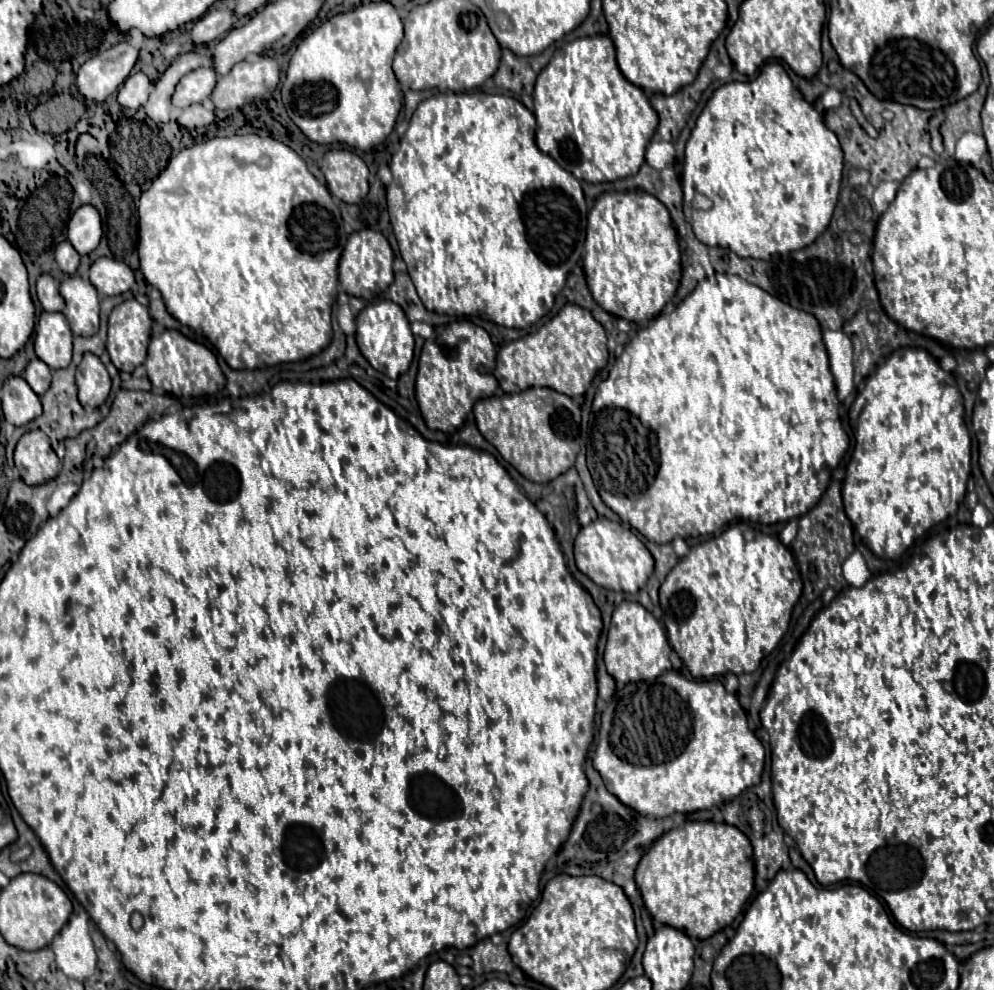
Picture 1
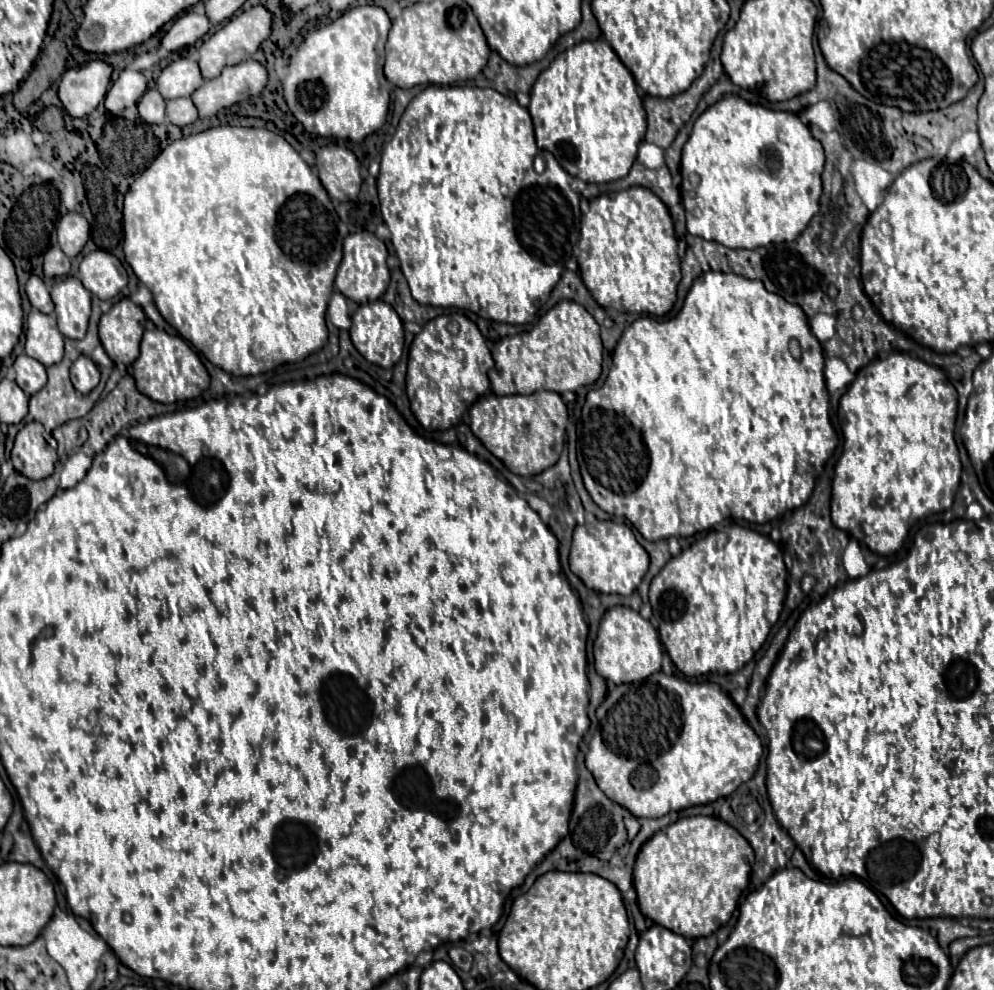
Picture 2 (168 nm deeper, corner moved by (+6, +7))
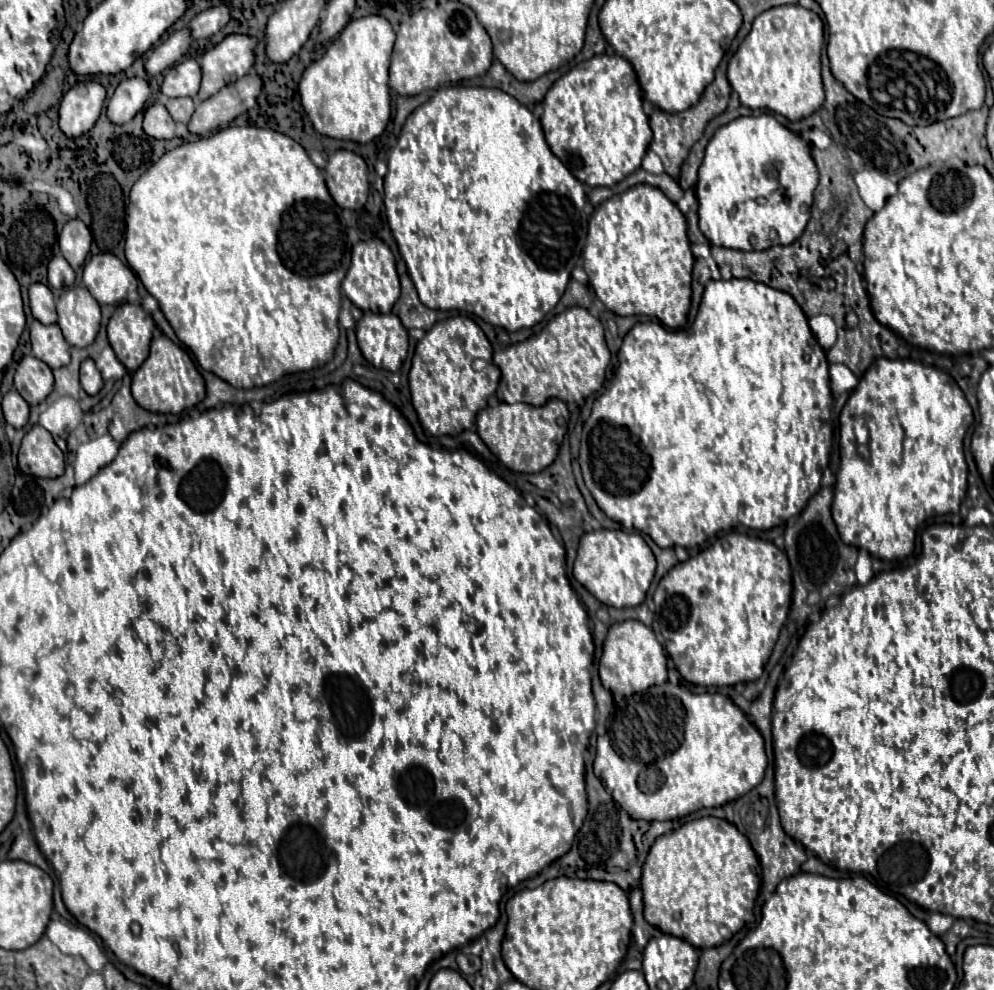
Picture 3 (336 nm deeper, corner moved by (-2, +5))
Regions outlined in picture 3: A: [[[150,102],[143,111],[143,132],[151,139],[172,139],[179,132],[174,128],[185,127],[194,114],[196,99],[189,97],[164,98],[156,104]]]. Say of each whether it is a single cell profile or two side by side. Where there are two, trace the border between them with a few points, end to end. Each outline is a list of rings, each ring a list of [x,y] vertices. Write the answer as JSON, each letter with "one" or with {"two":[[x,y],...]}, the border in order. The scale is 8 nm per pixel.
{"A":{"two":[[164,100],[163,102],[169,116],[178,125]]}}

